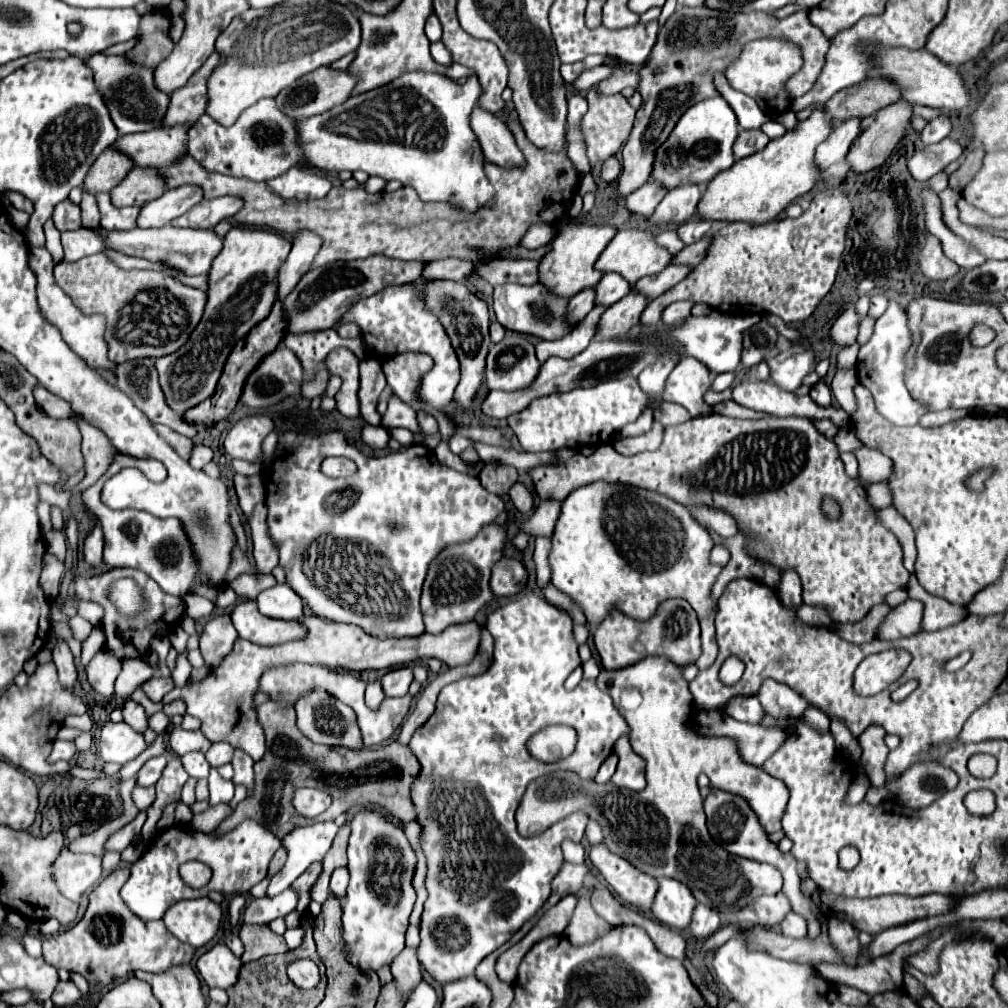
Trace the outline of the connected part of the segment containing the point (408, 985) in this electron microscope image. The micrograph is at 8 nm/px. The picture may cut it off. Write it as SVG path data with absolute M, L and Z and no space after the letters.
M404 947L402 953L396 955L396 959L392 961L392 975L394 975L396 983L398 983L398 989L402 993L410 995L414 985L422 979L420 963L418 963L418 957L416 957L416 949Z

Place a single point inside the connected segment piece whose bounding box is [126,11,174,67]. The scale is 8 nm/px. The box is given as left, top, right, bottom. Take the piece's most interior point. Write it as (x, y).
(154, 45)

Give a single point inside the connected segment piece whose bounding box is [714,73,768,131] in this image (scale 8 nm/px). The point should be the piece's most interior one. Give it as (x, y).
(750, 116)

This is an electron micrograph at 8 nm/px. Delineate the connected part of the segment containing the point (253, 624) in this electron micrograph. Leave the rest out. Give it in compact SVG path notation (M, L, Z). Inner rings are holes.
M250 599L240 601L230 617L240 639L256 645L276 645L288 639L304 637L304 627L300 627L300 623L264 617L258 611L256 603Z

